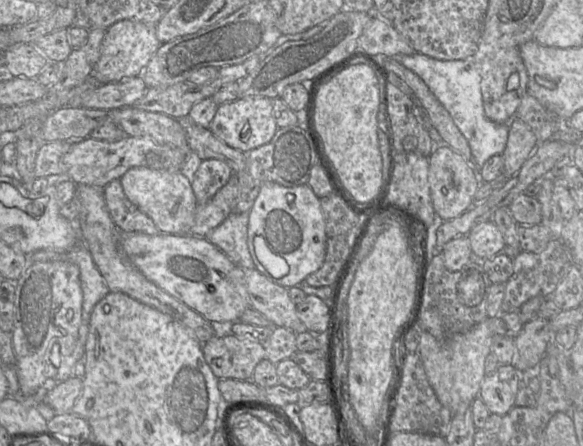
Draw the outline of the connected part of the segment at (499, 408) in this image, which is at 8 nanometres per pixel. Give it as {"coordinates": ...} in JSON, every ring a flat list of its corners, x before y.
{"coordinates":[[500,364,492,375,484,377,481,382,478,396,485,403,490,413,496,413,503,416,515,406,519,381,520,371,518,371,513,364]]}

